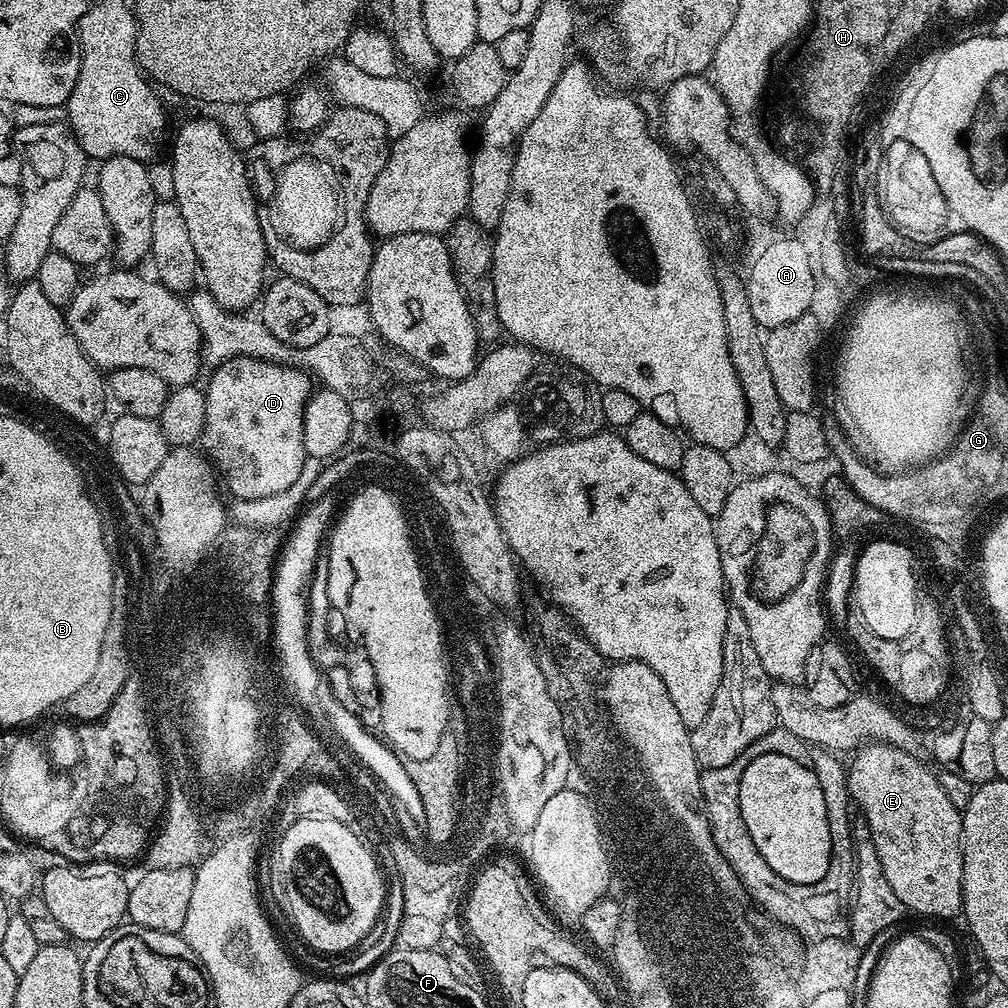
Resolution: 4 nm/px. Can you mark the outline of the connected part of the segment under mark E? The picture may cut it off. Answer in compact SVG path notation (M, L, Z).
M879 742L865 743L852 758L847 769L848 792L855 807L864 811L867 835L876 847L890 890L902 898L909 913L933 916L936 922L959 917L964 907L964 818L954 802L944 808L946 796L926 798L926 794L946 794L939 775L915 760L913 753Z

